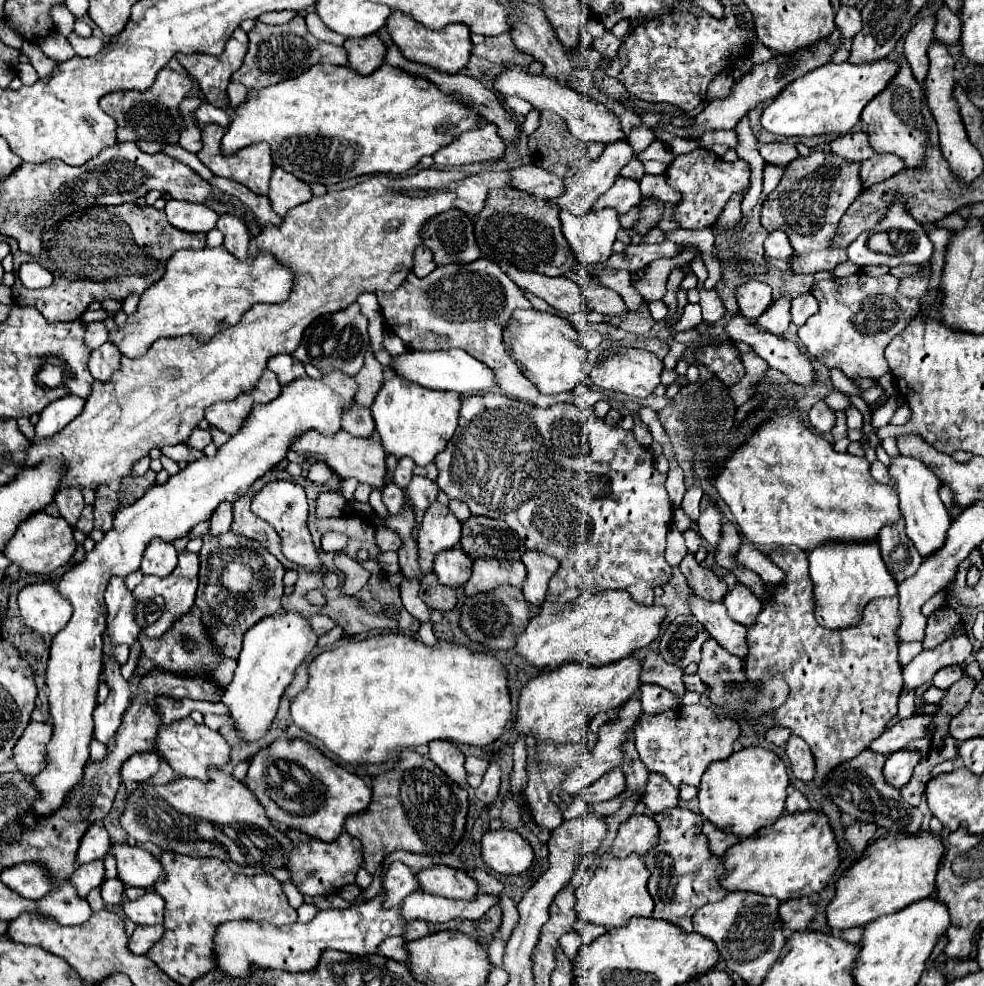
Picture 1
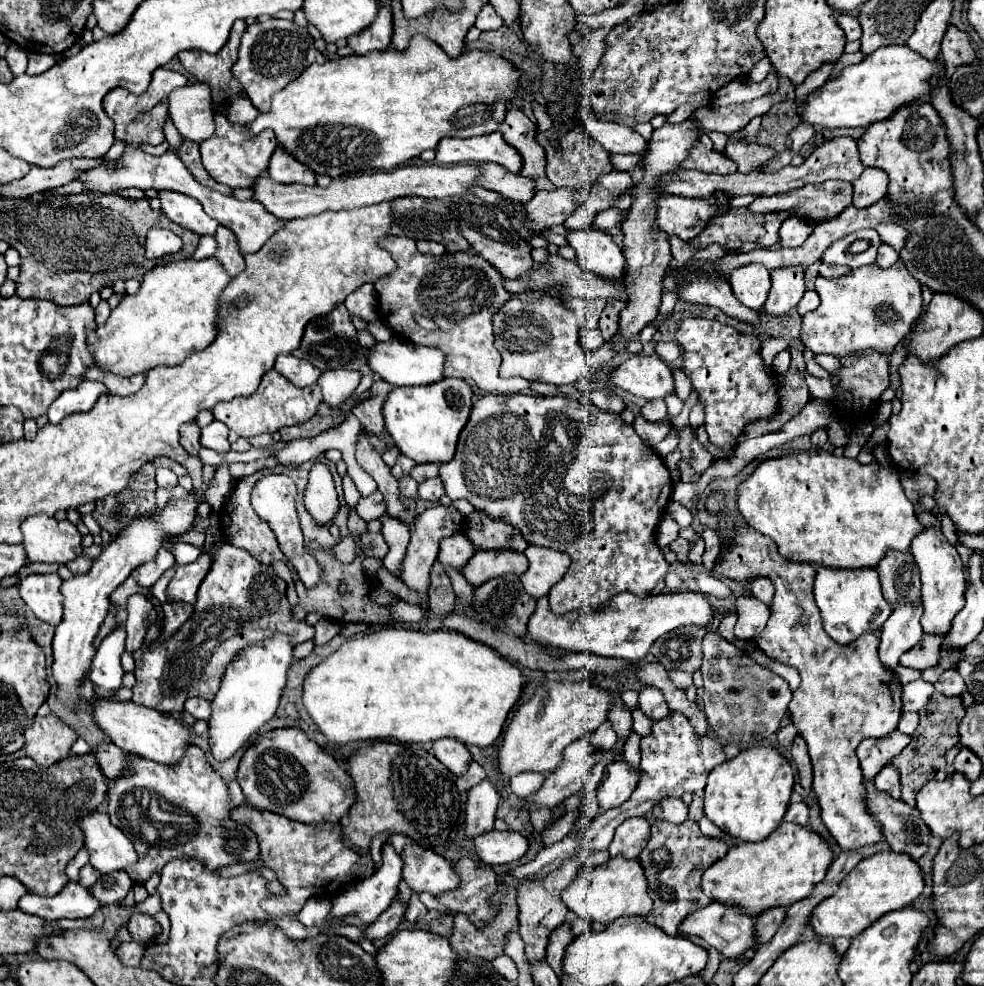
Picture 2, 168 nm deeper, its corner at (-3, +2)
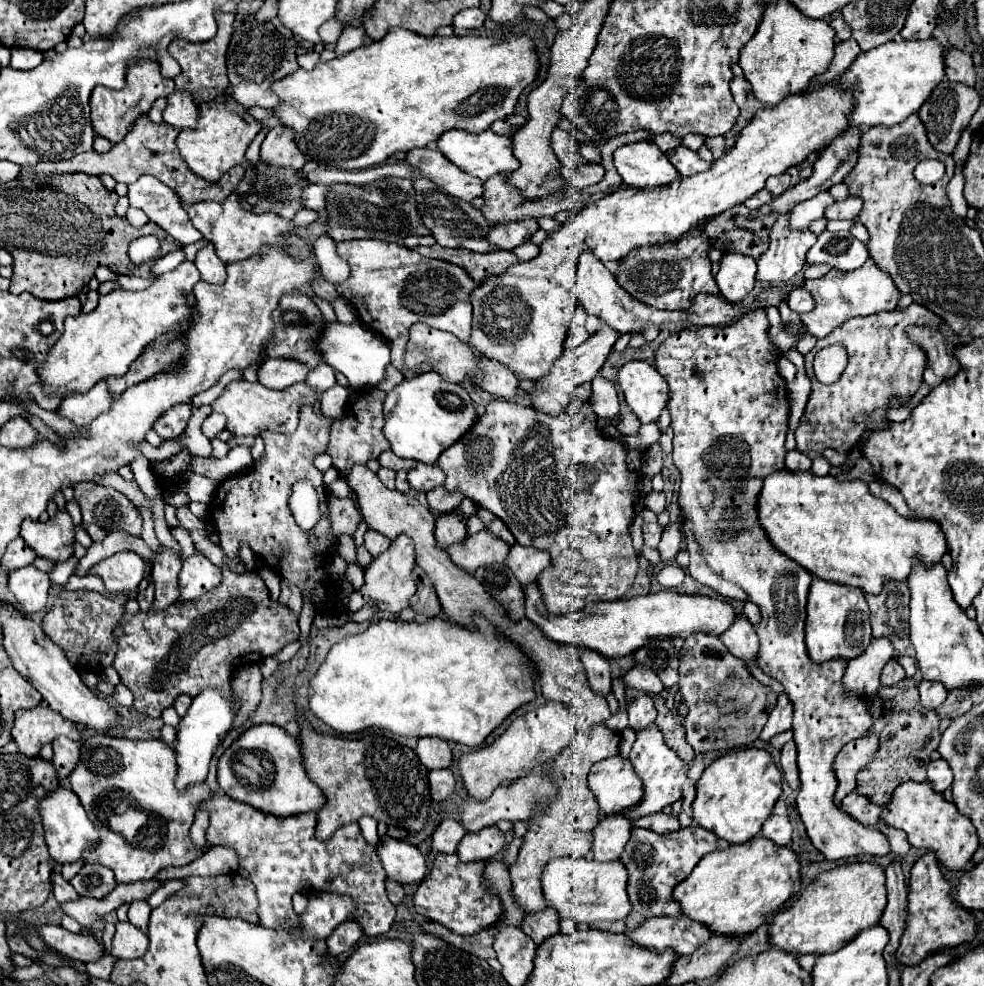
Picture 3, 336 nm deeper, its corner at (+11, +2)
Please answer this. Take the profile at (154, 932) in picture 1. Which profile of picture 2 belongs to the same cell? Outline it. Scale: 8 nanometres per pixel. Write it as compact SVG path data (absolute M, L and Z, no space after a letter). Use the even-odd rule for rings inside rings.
M124 942L118 946L116 954L120 954L120 960L124 966L138 966L144 956L146 946L140 942Z

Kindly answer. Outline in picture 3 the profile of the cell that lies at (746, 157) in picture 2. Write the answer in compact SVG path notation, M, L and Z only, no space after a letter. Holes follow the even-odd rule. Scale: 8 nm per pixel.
M714 136L714 138L706 138L704 144L712 150L714 160L718 160L724 154L724 136Z

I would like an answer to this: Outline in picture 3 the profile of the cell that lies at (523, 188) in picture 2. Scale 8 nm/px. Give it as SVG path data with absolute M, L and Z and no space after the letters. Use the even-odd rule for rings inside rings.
M416 148L406 154L404 160L408 166L420 170L422 176L444 188L448 194L470 202L476 196L482 196L484 184L482 180L462 172L456 164L452 164L438 148Z

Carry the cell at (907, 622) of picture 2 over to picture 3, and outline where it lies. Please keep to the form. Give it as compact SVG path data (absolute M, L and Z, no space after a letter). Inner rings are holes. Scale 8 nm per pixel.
M874 638L874 644L858 656L858 660L850 660L844 670L844 692L846 696L870 696L878 692L882 666L892 658L894 648L890 648L890 640Z

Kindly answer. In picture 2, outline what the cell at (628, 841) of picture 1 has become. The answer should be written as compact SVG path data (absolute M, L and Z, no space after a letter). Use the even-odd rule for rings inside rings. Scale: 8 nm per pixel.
M628 818L616 828L608 852L610 856L622 854L626 858L638 858L640 852L646 848L648 838L650 838L650 822L646 818Z

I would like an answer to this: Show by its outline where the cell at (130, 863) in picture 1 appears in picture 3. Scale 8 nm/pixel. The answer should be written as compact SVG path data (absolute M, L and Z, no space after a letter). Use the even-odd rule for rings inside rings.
M56 786L54 790L48 790L42 796L42 800L38 802L38 812L42 818L44 840L46 840L48 852L60 864L82 860L82 852L90 844L94 844L94 840L98 840L98 832L96 832L94 824L88 820L86 810L82 808L78 796L74 796L74 792L64 786Z

